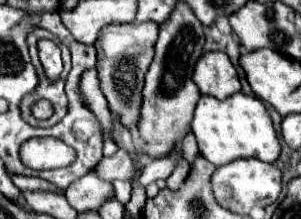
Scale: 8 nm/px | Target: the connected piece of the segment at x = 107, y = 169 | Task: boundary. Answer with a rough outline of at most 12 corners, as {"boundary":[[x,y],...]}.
{"boundary":[[124,148],[102,158],[94,172],[108,182],[132,180],[138,172]]}

